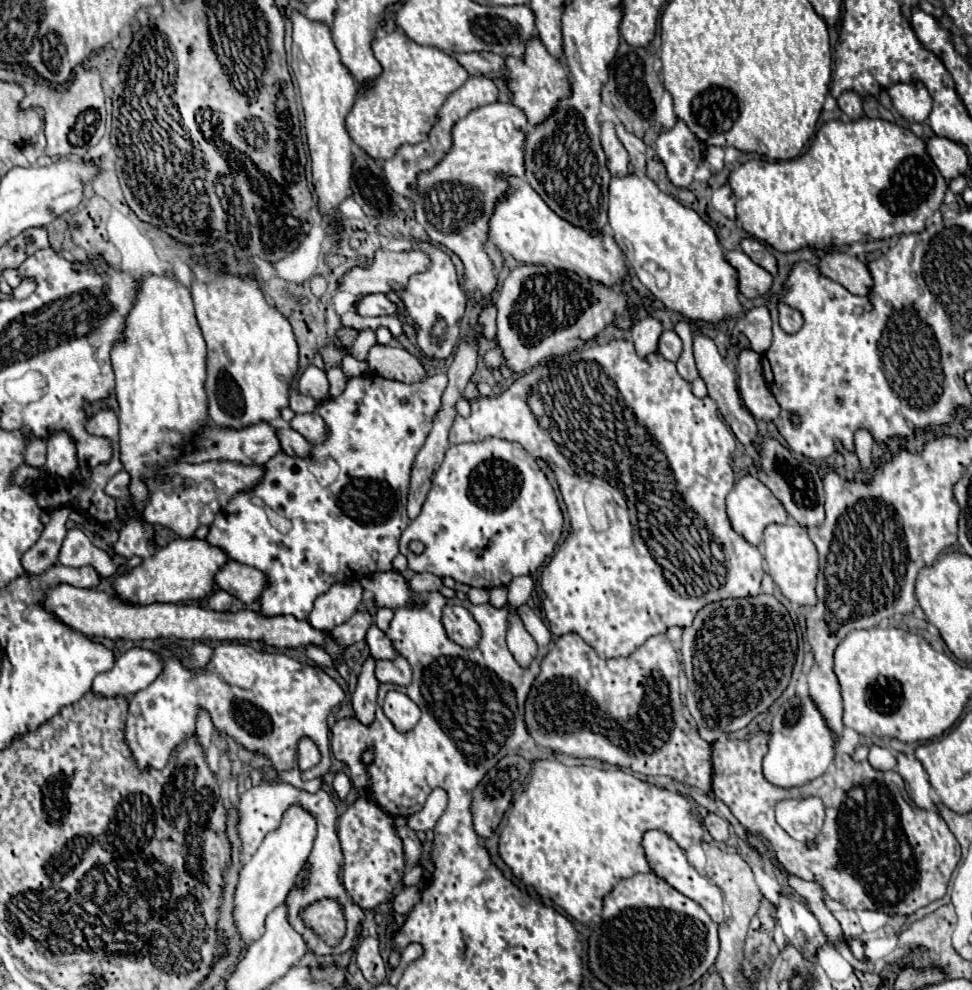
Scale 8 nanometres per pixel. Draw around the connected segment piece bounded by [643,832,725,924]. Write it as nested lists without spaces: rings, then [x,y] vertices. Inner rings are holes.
[[[645,832],[643,836],[643,848],[647,854],[647,860],[653,868],[653,872],[657,876],[661,876],[663,880],[667,880],[667,884],[671,884],[673,888],[677,888],[681,894],[685,894],[687,898],[695,900],[697,904],[701,904],[705,908],[705,912],[719,924],[721,920],[725,920],[723,914],[723,900],[721,900],[721,892],[719,888],[709,882],[705,876],[701,876],[695,868],[689,866],[685,854],[681,852],[681,848],[677,848],[677,844],[673,844],[673,840],[669,840],[669,836],[665,836],[665,832]]]

